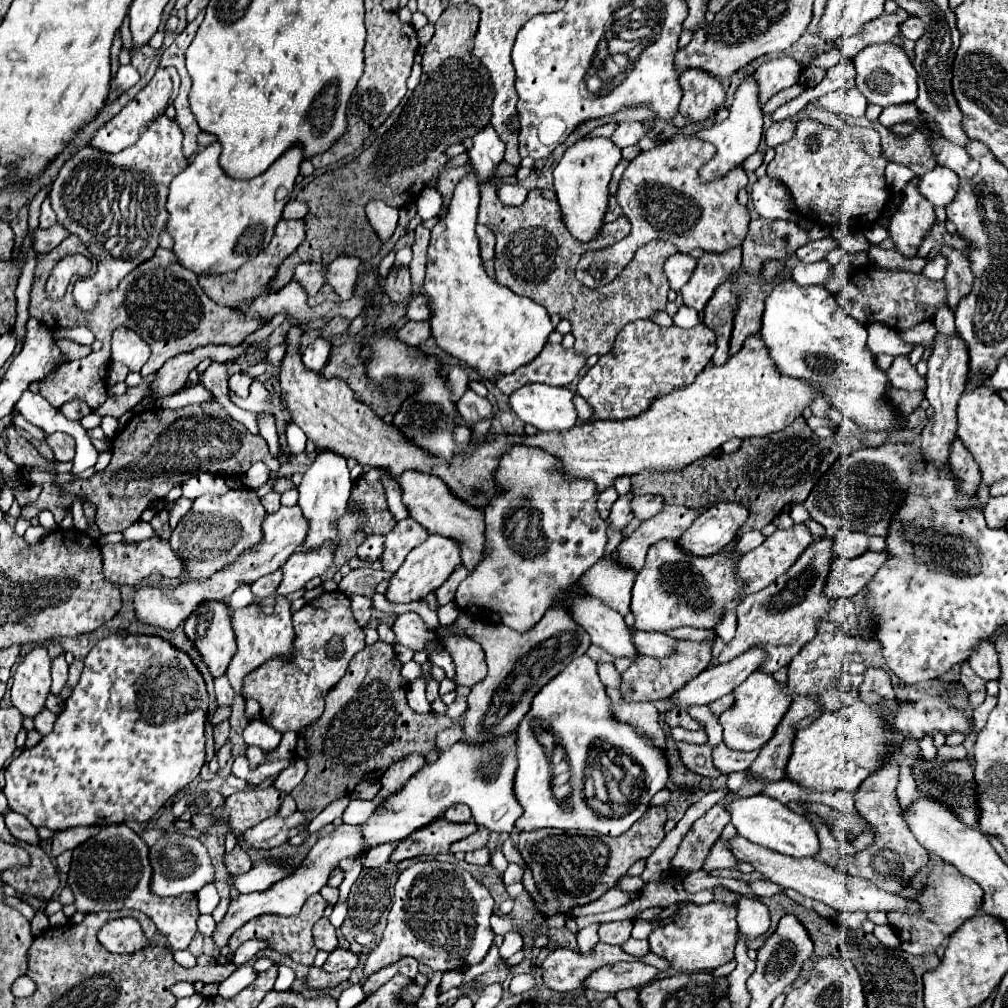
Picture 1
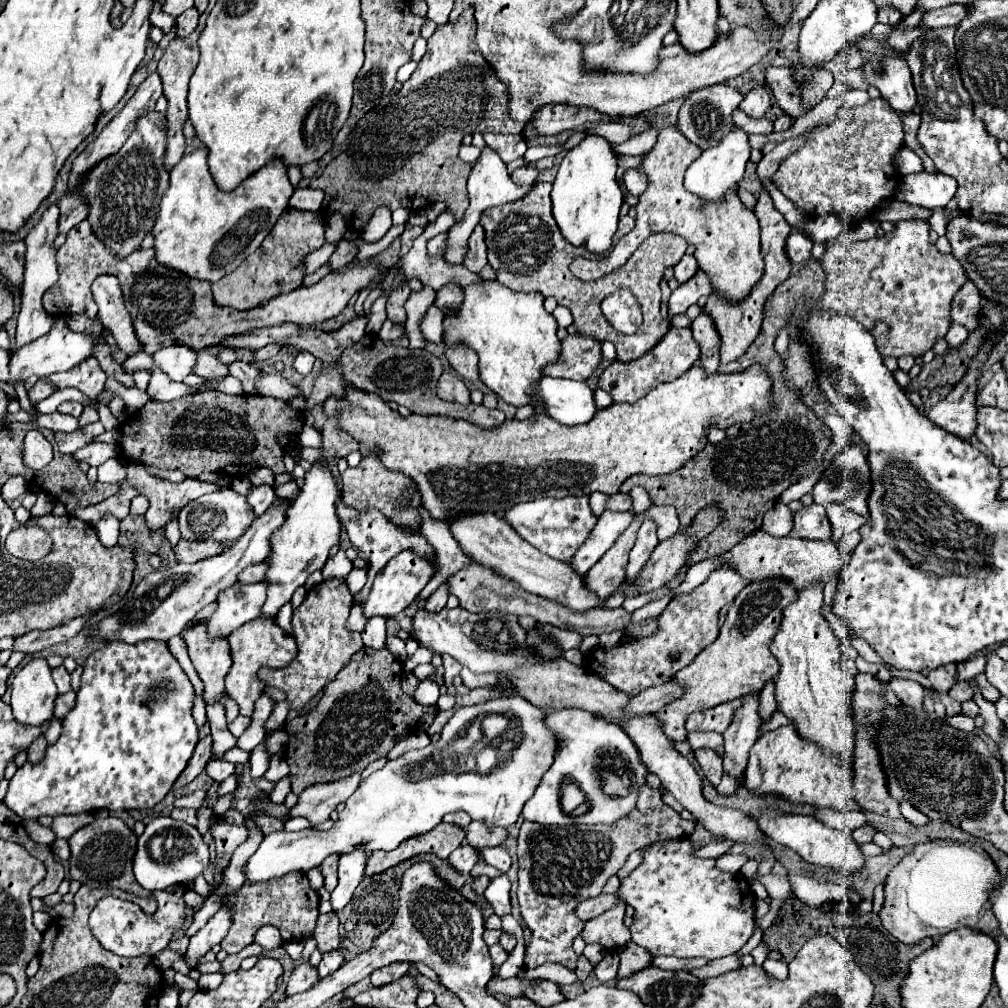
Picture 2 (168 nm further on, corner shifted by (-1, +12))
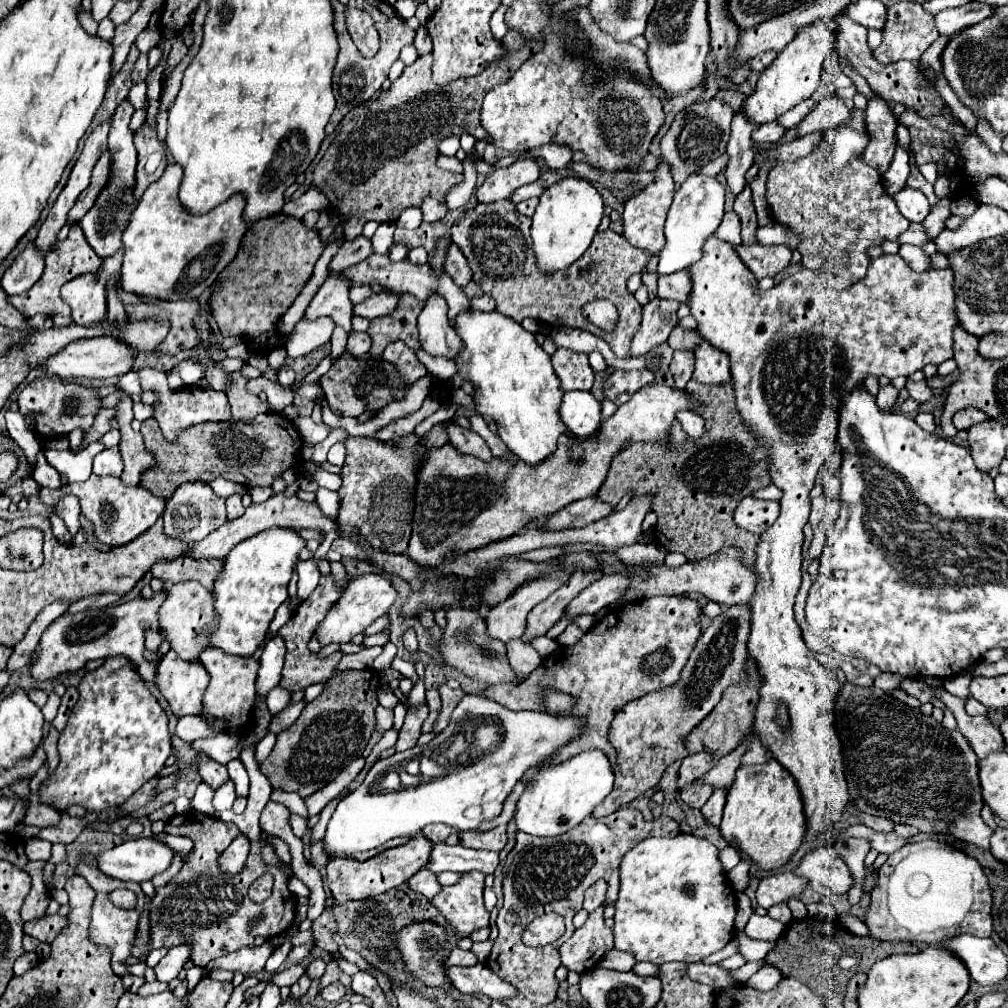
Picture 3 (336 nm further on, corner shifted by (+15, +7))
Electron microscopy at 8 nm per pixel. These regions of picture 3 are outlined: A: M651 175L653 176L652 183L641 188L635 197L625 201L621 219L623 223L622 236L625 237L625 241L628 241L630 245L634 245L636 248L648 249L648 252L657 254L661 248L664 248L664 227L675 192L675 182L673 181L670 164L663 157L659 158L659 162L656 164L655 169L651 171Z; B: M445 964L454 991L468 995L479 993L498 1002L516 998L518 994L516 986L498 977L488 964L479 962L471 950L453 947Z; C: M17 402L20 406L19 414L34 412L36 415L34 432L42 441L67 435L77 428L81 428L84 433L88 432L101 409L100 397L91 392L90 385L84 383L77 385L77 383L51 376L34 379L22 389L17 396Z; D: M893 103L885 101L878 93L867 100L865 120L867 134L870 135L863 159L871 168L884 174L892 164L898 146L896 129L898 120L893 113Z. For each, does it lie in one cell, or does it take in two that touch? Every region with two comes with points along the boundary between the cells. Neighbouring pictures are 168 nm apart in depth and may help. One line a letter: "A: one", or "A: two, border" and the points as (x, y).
A: one
B: two, border (479, 962), (471, 966), (447, 966)
C: one
D: one

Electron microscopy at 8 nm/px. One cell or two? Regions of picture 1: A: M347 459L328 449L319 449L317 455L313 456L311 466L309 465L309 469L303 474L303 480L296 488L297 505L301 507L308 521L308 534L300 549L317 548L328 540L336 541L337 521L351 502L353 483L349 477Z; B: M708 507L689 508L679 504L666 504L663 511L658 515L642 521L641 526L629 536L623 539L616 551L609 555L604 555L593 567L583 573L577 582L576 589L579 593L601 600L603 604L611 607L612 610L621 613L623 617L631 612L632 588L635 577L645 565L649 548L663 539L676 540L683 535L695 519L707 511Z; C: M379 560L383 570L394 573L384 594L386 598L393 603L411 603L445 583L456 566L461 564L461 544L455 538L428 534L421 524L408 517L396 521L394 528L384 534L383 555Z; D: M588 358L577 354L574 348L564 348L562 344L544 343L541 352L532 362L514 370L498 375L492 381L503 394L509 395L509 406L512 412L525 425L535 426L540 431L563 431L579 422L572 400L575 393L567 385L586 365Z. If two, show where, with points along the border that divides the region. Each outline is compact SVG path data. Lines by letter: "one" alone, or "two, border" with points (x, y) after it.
A: one
B: two, border (615, 552), (615, 556), (623, 564), (631, 567), (637, 573)
C: two, border (428, 534), (404, 558), (396, 573)
D: two, border (566, 387), (531, 382), (525, 383), (509, 395)

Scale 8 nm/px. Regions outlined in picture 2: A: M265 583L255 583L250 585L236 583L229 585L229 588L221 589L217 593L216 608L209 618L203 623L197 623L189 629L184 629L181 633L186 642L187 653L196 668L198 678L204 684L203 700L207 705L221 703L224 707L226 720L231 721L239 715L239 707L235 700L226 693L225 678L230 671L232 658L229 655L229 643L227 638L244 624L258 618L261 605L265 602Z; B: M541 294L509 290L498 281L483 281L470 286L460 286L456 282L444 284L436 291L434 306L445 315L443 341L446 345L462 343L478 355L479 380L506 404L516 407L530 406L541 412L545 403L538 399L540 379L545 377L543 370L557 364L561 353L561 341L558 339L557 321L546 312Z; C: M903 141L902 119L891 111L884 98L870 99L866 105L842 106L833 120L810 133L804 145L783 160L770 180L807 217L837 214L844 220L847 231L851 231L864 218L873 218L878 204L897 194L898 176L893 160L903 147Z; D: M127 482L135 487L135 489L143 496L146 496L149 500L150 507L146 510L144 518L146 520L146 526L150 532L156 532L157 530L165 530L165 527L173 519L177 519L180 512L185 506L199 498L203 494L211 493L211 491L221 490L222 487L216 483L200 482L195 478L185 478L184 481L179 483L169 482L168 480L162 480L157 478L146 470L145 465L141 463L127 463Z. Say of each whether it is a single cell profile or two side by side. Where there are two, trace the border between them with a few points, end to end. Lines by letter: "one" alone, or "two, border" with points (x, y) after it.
A: two, border (204, 622), (205, 636), (210, 641), (213, 638), (226, 639)
B: two, border (463, 287), (460, 306), (445, 315)
C: one
D: one

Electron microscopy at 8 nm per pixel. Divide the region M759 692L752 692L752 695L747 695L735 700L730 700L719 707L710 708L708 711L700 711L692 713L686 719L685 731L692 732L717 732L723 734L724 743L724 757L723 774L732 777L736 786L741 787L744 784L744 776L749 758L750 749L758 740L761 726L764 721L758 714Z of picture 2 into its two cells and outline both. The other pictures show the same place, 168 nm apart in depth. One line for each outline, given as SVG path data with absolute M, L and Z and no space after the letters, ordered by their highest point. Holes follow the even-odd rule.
M759 692L744 696L743 707L736 711L731 727L723 733L723 774L732 777L736 786L744 784L750 749L758 740L764 721L758 714Z
M735 698L719 707L710 708L708 711L692 713L686 719L685 731L692 732L717 732L723 734L731 727L736 711L743 707L744 698Z

